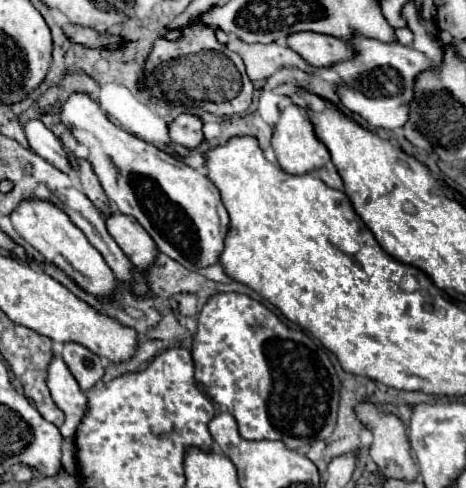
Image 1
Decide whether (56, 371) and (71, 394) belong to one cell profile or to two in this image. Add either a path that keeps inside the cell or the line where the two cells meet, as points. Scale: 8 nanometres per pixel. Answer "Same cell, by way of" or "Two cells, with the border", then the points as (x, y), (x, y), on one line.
Same cell, by way of (61, 382)

